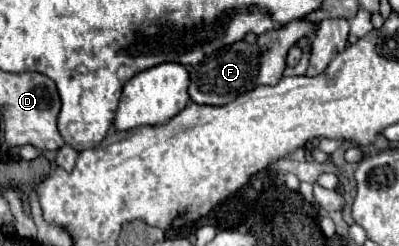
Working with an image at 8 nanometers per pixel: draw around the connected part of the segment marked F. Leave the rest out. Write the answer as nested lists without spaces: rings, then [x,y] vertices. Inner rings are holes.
[[[289,21],[281,29],[267,31],[257,37],[257,43],[237,41],[231,47],[223,47],[203,59],[203,63],[195,67],[187,67],[191,83],[189,83],[189,97],[197,105],[227,105],[235,101],[237,95],[243,95],[257,85],[275,85],[285,71],[285,57],[289,47],[293,47],[301,37],[311,35],[317,31],[317,23],[309,21]]]

